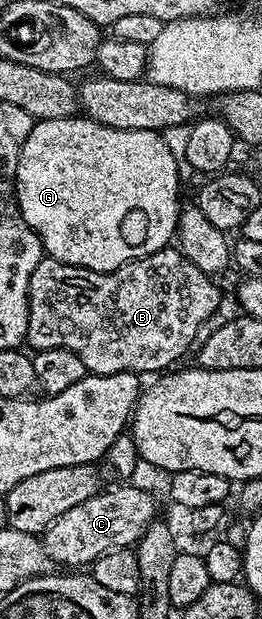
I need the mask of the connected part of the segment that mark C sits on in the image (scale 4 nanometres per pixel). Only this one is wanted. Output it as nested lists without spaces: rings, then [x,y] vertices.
[[[120,484],[117,490],[101,489],[90,500],[82,500],[70,512],[62,512],[58,520],[49,524],[42,535],[46,552],[53,563],[64,568],[84,568],[94,563],[103,554],[112,550],[135,547],[146,528],[157,517],[156,502],[144,490],[132,484]]]

